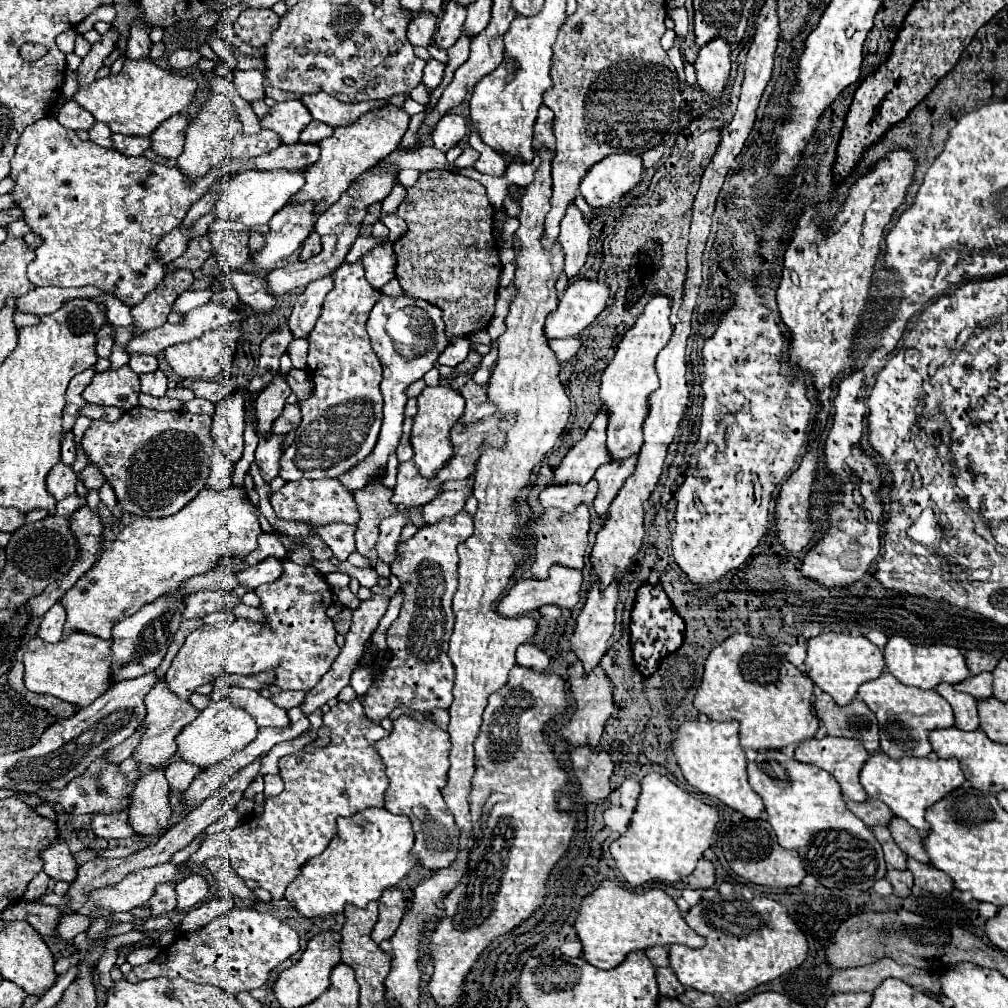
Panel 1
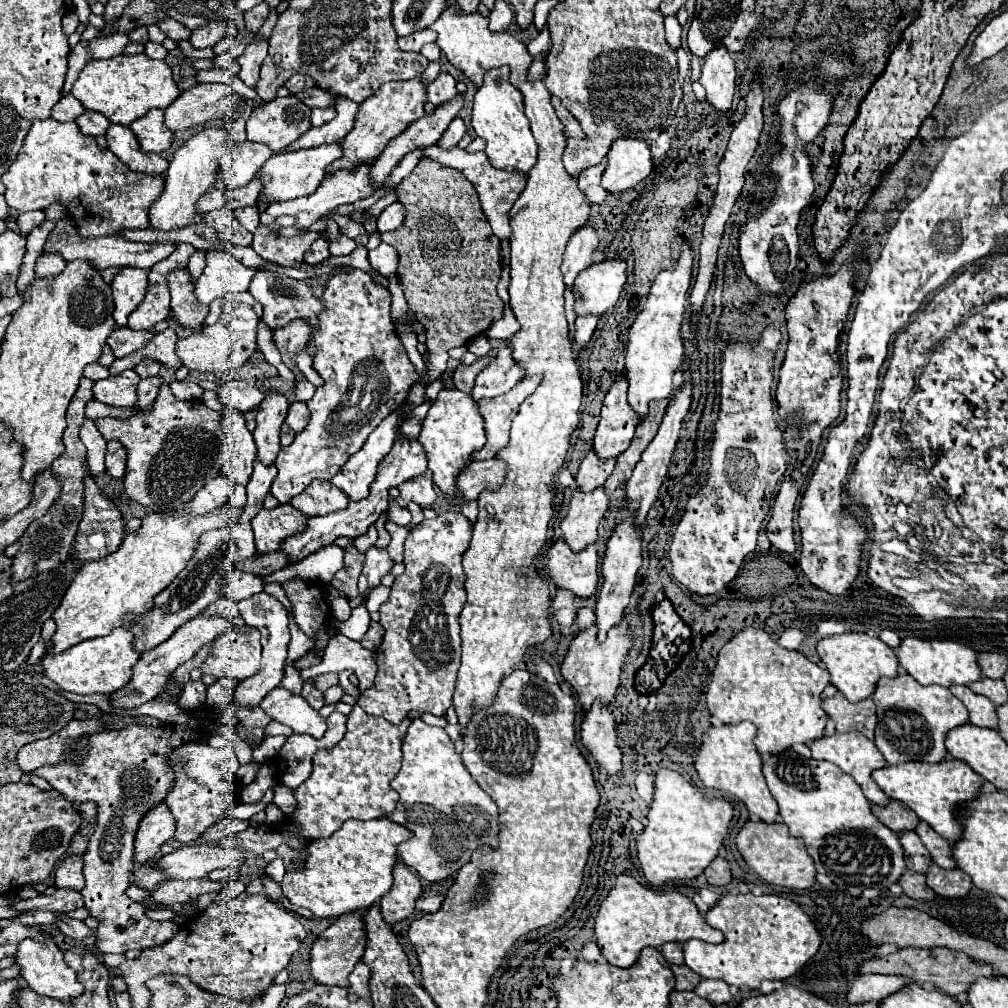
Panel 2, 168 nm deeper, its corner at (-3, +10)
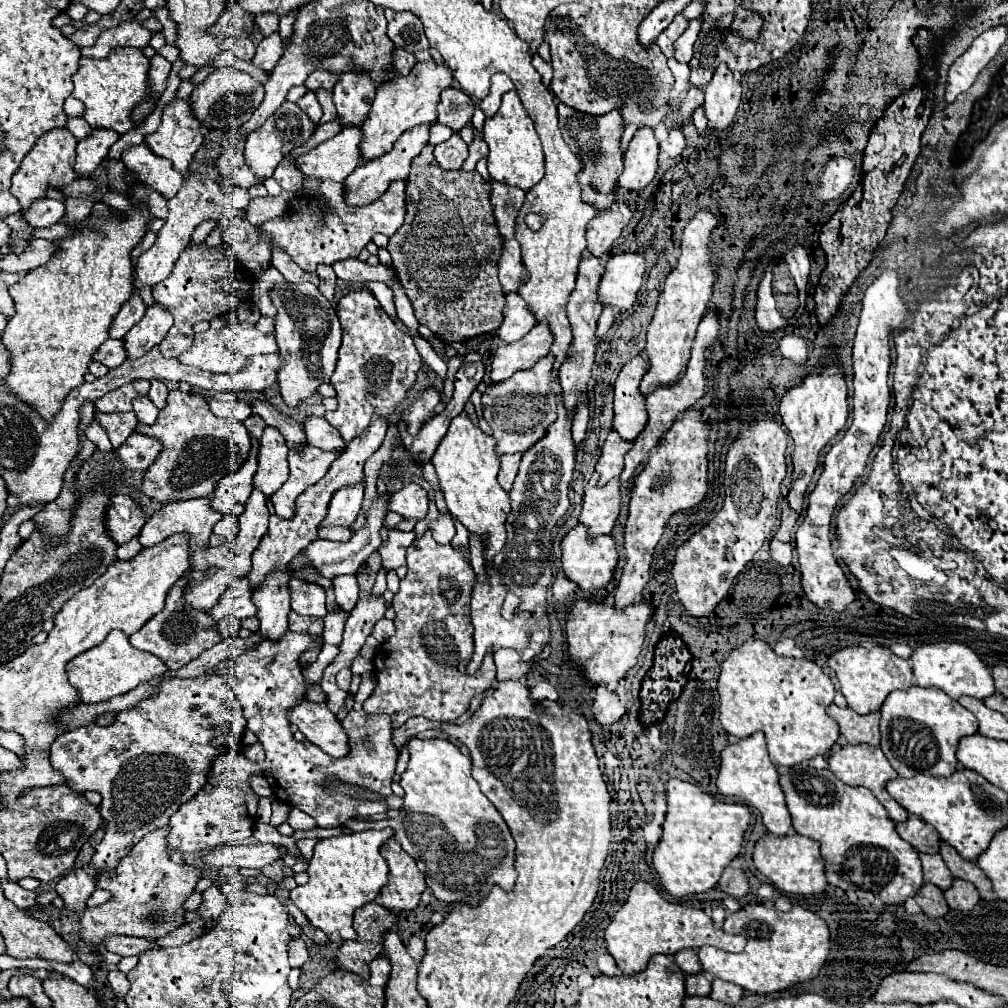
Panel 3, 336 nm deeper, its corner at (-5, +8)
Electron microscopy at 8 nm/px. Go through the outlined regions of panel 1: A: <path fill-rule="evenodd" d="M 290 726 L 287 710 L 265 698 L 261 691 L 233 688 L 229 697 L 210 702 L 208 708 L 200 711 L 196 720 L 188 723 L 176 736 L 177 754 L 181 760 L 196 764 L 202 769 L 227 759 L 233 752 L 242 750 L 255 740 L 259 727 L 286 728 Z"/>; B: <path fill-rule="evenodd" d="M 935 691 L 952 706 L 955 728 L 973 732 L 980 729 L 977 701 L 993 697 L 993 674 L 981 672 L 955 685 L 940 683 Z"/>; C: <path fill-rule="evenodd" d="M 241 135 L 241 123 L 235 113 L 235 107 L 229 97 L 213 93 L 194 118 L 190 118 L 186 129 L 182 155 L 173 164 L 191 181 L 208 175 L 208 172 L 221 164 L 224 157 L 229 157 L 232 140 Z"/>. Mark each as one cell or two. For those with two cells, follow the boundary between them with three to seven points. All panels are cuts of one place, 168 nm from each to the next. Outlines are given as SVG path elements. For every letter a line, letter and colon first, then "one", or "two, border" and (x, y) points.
A: two, border (228, 697), (241, 707), (258, 727)
B: two, border (953, 685), (958, 691), (968, 693), (977, 700)
C: one

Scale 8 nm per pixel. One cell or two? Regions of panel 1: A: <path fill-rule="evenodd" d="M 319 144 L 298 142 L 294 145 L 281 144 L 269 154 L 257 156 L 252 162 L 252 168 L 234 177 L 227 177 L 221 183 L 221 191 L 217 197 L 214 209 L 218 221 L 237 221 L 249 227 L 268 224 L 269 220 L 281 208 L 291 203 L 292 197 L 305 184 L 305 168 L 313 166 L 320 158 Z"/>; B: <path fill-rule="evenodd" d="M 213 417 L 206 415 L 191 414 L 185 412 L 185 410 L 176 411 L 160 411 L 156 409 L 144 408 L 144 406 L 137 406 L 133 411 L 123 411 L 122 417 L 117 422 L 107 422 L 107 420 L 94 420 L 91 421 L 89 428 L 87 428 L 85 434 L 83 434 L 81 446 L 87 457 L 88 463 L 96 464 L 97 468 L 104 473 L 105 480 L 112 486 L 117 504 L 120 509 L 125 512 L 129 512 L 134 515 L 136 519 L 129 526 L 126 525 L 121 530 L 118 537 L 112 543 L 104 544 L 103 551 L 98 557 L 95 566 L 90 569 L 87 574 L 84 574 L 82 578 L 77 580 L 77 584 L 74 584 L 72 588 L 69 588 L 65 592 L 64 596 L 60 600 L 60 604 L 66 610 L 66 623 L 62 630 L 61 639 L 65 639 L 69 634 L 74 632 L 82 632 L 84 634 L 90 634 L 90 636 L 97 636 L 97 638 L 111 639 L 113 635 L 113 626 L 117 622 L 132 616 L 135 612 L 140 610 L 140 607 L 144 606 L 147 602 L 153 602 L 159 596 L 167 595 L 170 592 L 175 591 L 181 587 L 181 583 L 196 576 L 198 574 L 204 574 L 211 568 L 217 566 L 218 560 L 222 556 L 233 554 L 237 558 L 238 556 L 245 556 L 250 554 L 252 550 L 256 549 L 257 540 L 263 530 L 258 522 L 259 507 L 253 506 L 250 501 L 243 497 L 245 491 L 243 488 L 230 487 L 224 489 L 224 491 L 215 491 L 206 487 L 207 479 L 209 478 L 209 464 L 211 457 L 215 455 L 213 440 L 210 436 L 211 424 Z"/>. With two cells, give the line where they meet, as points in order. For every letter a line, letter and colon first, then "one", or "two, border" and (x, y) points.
A: two, border (252, 168), (276, 169), (283, 167), (304, 169)
B: two, border (205, 487), (185, 505), (170, 515), (165, 517), (136, 517)

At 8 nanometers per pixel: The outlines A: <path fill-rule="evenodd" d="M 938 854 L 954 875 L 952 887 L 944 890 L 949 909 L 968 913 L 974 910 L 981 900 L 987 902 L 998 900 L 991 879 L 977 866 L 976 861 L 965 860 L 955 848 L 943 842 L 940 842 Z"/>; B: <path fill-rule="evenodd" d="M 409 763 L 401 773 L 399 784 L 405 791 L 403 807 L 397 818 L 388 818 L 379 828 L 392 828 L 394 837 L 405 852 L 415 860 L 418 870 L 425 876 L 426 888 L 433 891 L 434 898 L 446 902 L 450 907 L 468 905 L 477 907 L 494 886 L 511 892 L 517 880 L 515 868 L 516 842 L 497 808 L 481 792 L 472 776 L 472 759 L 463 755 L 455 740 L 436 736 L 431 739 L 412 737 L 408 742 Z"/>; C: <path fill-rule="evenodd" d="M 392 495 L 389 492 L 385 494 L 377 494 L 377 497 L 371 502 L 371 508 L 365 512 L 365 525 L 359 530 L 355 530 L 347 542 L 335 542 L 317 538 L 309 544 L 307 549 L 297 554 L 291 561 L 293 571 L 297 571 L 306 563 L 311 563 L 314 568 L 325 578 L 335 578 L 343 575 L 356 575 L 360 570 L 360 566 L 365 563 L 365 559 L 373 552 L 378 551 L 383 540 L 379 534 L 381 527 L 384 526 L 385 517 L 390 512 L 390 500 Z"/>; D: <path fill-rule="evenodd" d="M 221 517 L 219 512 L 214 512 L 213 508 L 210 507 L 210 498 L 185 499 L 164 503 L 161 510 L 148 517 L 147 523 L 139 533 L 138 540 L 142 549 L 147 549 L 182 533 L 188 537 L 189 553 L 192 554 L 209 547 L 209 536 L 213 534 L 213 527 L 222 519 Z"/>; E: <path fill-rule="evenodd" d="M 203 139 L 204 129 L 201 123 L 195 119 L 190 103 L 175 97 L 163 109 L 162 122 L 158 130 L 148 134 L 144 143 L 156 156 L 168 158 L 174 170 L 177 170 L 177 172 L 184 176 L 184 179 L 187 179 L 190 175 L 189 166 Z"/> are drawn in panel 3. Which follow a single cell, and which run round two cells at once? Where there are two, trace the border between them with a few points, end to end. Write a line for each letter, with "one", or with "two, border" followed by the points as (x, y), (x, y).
A: two, border (954, 879), (964, 879), (972, 883), (982, 899)
B: one
C: one
D: one
E: one

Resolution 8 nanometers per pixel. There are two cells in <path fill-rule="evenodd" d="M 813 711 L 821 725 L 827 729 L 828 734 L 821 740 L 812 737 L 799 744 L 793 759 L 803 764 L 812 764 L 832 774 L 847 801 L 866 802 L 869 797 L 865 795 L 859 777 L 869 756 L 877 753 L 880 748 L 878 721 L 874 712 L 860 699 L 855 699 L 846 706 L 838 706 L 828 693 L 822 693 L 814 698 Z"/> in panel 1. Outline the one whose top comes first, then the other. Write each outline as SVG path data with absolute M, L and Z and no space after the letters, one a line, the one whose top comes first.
M822 693L820 696L814 698L813 711L815 711L815 715L819 718L821 725L827 729L827 736L860 740L860 743L870 755L879 751L878 721L874 712L868 708L865 702L855 699L846 706L838 706L832 696L828 693Z
M825 736L820 740L812 737L808 741L799 744L795 751L793 759L797 760L797 762L812 764L813 766L832 774L838 781L838 785L842 790L842 795L847 801L861 803L869 800L869 797L865 795L865 790L859 777L870 754L860 743L860 740L832 736Z

